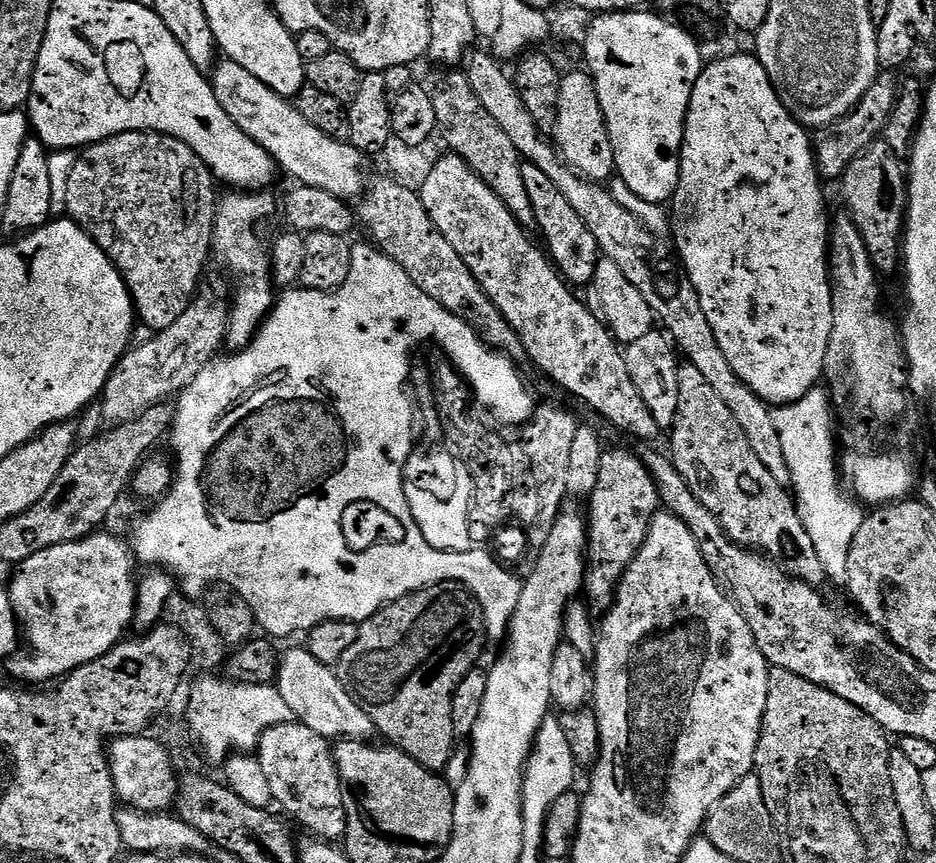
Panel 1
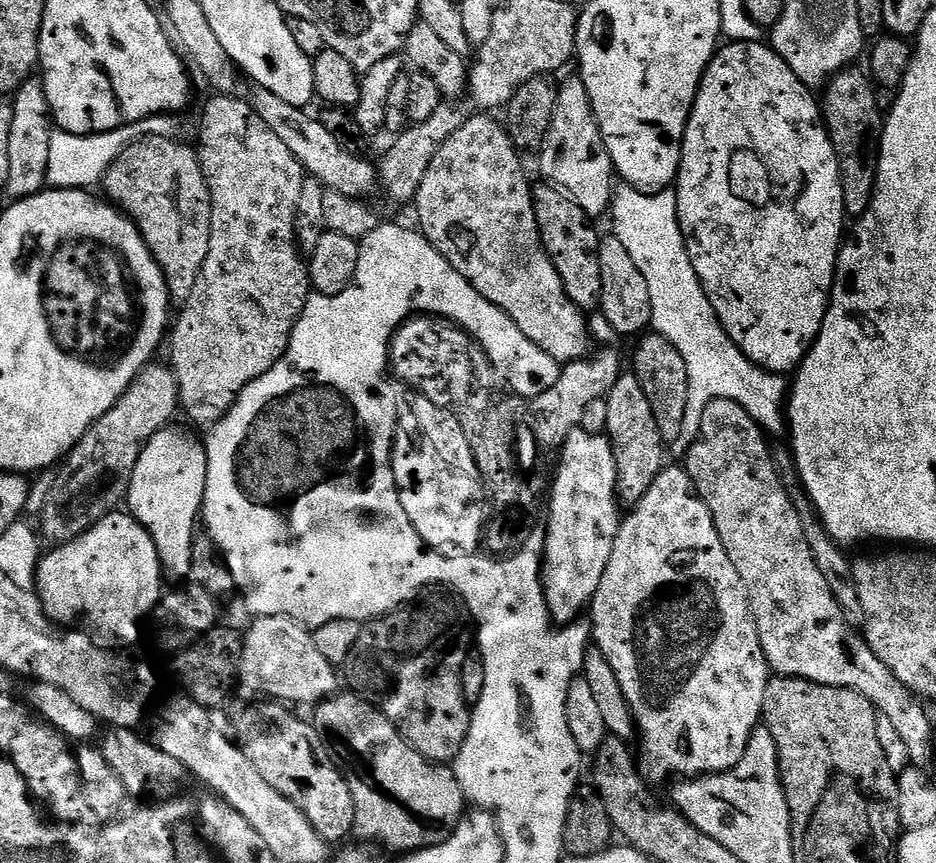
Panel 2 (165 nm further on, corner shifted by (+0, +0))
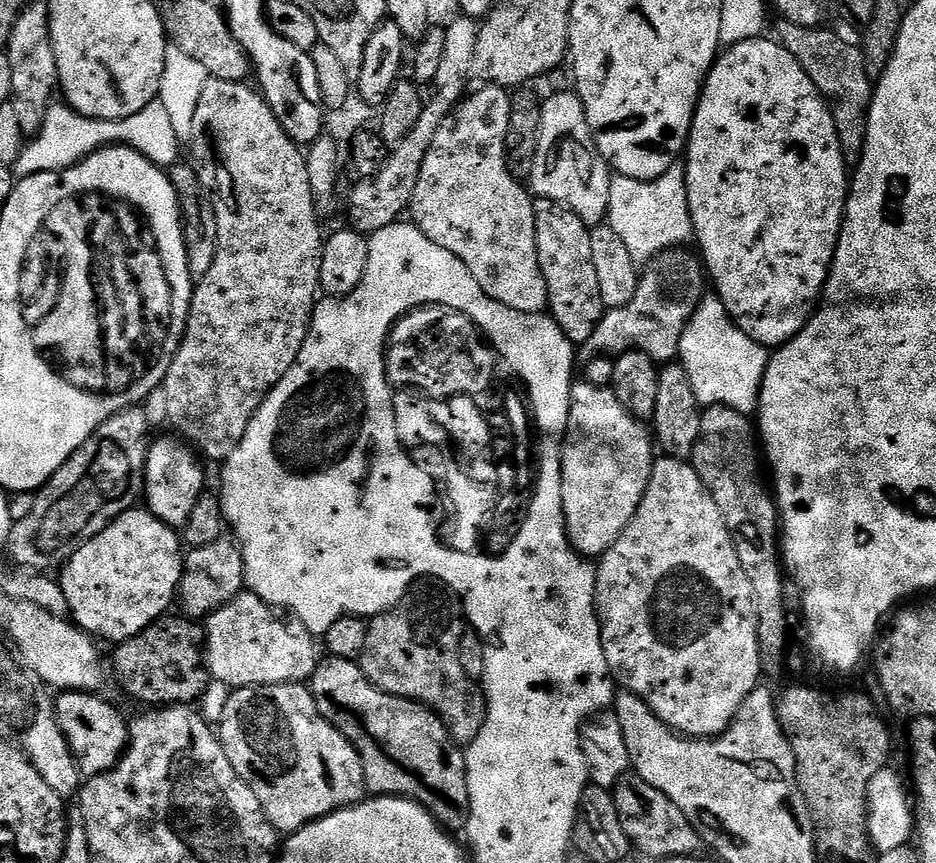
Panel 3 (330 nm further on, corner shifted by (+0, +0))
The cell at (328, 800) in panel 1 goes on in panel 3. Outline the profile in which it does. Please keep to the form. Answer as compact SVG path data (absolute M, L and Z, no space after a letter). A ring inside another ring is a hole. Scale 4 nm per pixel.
M307 683L235 689L220 715L218 735L230 766L254 790L277 833L297 832L314 820L365 799L362 758L320 713Z

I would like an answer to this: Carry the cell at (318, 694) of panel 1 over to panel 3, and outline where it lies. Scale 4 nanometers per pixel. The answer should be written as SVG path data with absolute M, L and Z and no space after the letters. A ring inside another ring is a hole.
M247 590L235 596L226 606L206 620L204 662L212 680L221 680L229 689L252 688L256 684L299 684L311 681L318 667L316 644L308 627L295 614L285 614Z

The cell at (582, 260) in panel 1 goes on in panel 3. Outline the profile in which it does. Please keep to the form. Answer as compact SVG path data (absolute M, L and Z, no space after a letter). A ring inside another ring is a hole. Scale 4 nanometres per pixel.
M537 199L534 203L534 230L538 238L538 262L542 266L542 278L546 278L547 311L573 345L587 345L606 311L594 267L589 225L558 202Z

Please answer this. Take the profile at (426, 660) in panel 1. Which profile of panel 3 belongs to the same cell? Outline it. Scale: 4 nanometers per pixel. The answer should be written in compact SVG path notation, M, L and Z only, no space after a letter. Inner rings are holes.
M417 582L409 588L395 608L389 608L367 621L366 646L358 658L360 669L374 686L383 692L401 696L407 700L417 700L431 712L437 712L448 728L453 740L467 746L478 738L488 713L488 703L484 700L481 685L467 676L459 657L459 642L466 631L464 606L459 596L443 582Z

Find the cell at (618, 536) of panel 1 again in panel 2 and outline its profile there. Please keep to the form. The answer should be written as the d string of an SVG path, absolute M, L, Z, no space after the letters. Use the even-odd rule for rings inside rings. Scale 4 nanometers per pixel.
M621 374L606 399L606 435L612 443L616 463L616 495L621 505L635 506L665 468L666 445L662 434L658 434L658 422L654 422L650 401L634 374Z

